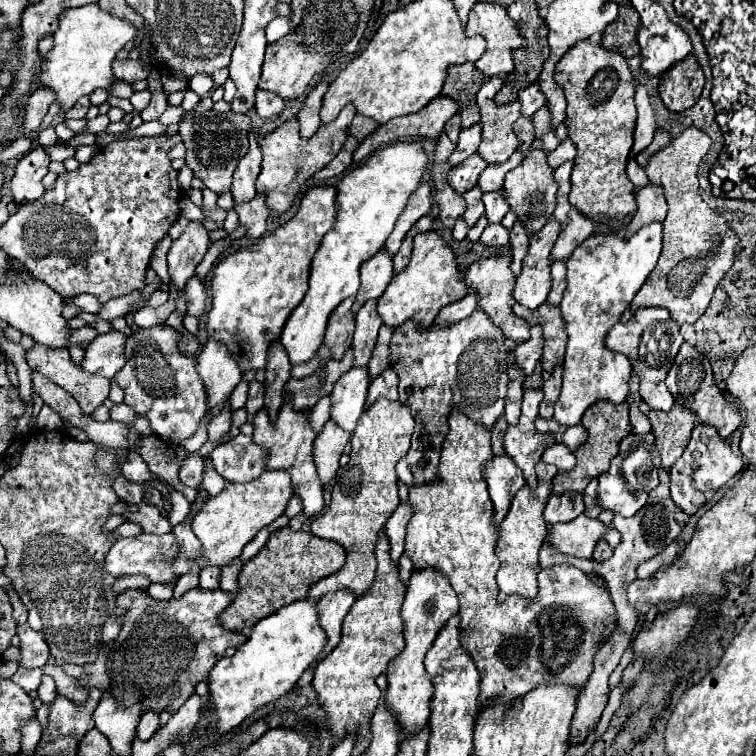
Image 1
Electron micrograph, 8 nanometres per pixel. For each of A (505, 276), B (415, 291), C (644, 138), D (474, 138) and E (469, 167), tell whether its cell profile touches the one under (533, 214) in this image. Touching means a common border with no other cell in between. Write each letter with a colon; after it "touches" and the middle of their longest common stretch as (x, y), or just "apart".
A: apart
B: apart
C: apart
D: apart
E: apart

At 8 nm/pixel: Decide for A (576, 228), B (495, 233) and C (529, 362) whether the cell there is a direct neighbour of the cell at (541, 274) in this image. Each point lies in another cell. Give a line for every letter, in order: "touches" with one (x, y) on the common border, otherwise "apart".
A: touches (553, 243)
B: apart
C: apart

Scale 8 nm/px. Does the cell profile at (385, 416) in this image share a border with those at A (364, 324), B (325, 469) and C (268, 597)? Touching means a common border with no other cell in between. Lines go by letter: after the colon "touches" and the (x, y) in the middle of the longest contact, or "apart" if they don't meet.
A: apart
B: touches (335, 475)
C: touches (335, 571)

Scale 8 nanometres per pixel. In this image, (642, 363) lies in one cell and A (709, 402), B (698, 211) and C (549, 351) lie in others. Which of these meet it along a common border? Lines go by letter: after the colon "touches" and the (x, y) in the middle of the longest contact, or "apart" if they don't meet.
A: touches (668, 372)
B: touches (657, 306)
C: apart

